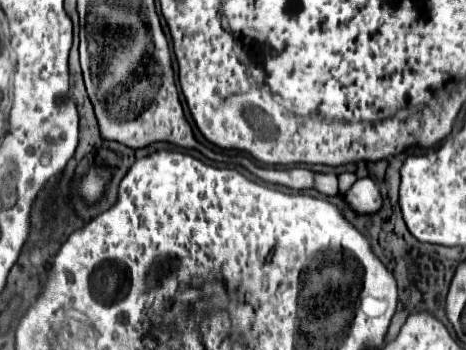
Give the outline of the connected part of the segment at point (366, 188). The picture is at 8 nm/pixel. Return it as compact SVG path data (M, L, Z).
M371 177L357 179L343 197L345 197L349 209L359 215L373 215L383 207L381 193Z

